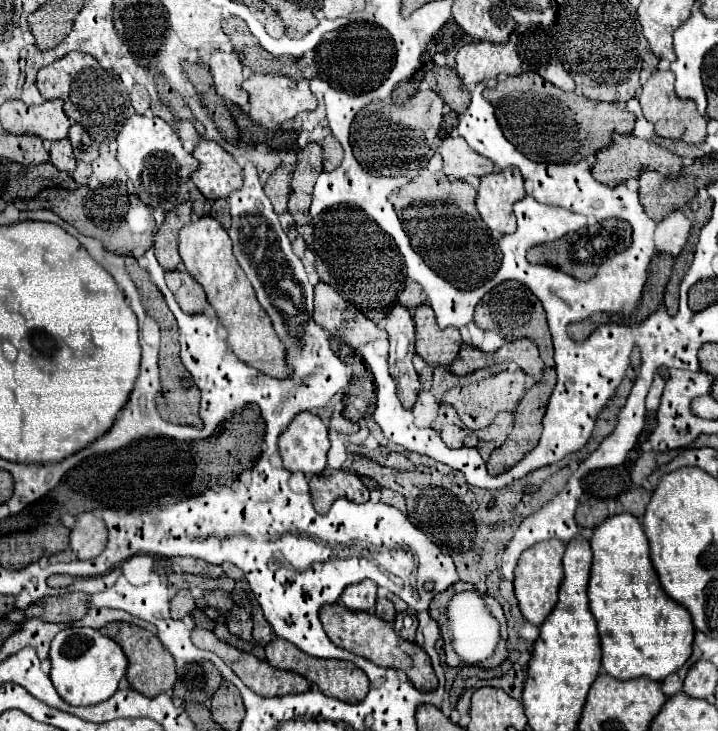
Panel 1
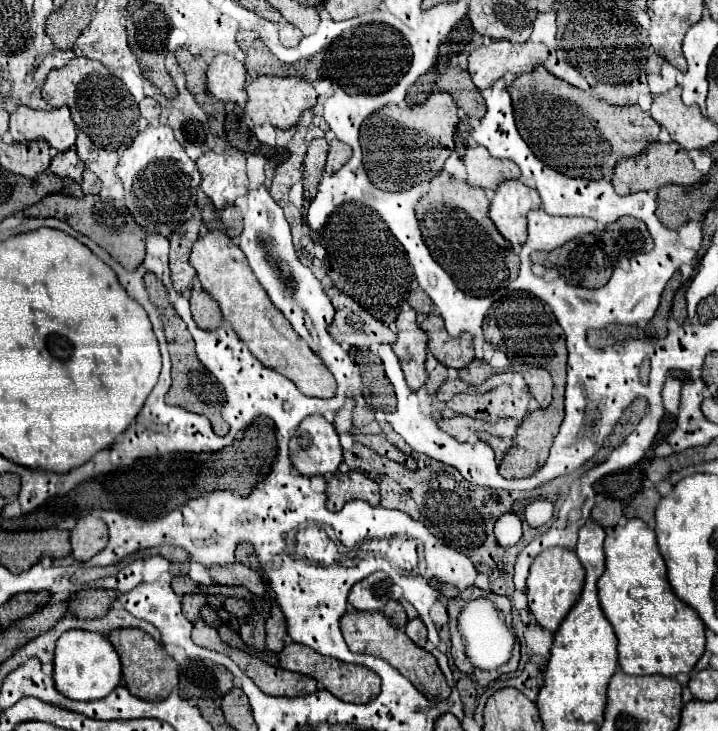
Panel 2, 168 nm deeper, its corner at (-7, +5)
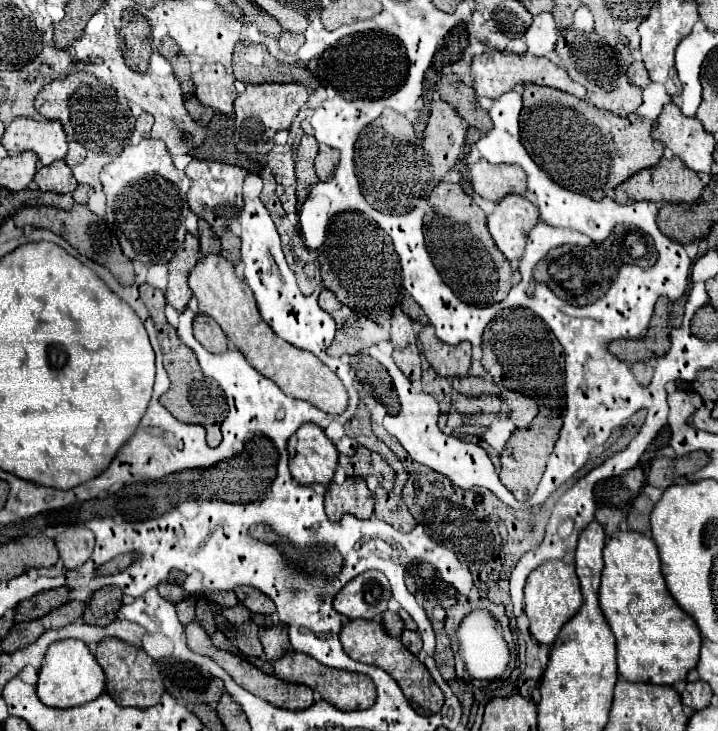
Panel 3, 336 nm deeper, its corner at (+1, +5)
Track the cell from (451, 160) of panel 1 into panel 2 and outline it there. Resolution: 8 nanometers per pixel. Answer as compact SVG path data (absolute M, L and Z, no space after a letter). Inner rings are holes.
M484 146L468 148L464 166L468 170L468 184L484 190L496 190L500 182L518 180L522 176L520 168L512 160L494 158Z

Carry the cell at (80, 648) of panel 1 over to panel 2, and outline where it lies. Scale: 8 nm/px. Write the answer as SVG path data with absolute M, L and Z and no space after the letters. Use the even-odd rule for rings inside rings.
M68 630L56 642L54 652L54 686L70 700L100 700L108 696L122 680L120 658L114 646L98 632Z

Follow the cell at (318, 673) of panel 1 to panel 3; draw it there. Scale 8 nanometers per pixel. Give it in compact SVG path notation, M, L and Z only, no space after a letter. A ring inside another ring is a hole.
M300 652L284 654L282 658L278 658L274 662L274 674L278 678L282 678L284 682L304 684L304 686L312 688L324 700L328 700L330 704L334 704L340 710L364 710L364 708L370 708L374 704L374 700L376 700L376 688L374 688L374 684L372 684L372 680L368 676L358 674L358 672L350 672L350 670L328 668L328 666L320 664L318 660L314 660L308 654L300 654Z

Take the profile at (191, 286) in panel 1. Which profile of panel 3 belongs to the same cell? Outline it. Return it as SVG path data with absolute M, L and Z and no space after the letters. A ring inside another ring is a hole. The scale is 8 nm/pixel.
M196 314L196 318L194 318L194 336L210 352L224 352L224 348L228 348L222 328L216 324L216 320L210 320L210 316Z

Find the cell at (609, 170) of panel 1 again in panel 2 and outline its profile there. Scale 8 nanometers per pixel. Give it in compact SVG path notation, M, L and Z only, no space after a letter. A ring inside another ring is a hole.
M676 142L652 144L644 154L636 158L622 158L614 168L614 190L618 194L634 194L634 192L646 192L646 190L658 190L664 184L680 184L680 186L692 186L702 180L702 174L694 168L688 152L680 148Z

